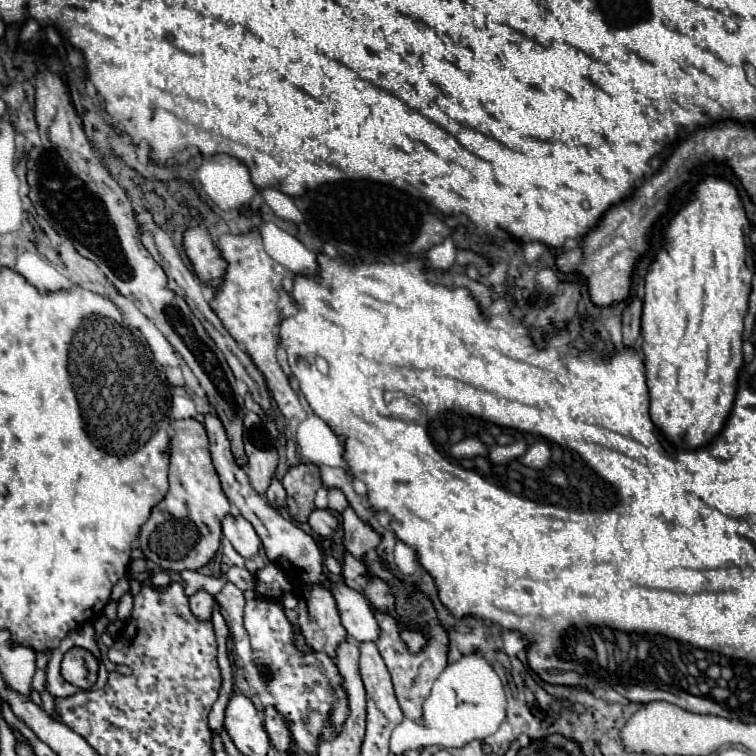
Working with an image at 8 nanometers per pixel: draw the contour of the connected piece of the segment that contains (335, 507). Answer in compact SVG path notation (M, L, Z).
M333 488L329 490L328 505L331 510L342 513L348 506L347 499L343 492L339 489Z

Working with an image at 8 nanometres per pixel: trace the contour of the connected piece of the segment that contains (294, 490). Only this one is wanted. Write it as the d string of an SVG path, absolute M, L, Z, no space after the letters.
M295 464L287 470L283 478L283 486L287 490L289 514L297 522L305 522L309 514L315 510L313 498L321 486L319 466L315 464Z

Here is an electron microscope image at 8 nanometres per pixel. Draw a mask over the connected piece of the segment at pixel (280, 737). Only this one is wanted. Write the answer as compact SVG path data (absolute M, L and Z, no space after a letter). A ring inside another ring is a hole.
M265 706L265 730L279 752L291 750L291 730L287 730L287 722L283 722L283 714L275 706Z

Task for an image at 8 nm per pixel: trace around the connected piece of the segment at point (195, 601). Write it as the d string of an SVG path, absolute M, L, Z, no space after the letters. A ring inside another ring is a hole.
M191 596L189 606L195 618L199 620L209 620L211 618L211 608L213 608L213 596Z

